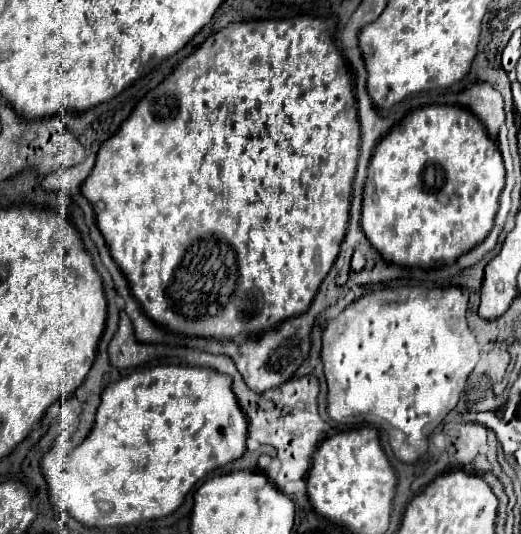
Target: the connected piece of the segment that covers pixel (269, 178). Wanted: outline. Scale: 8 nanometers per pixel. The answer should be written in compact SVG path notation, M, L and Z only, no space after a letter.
M295 18L295 20L255 20L229 24L209 36L191 56L187 56L157 88L153 88L121 124L119 132L97 152L97 162L83 182L81 192L91 202L97 226L109 252L125 278L143 312L157 324L187 336L231 340L241 332L265 332L279 322L309 308L317 288L331 270L349 220L351 188L359 156L359 116L349 68L333 40L335 18Z

